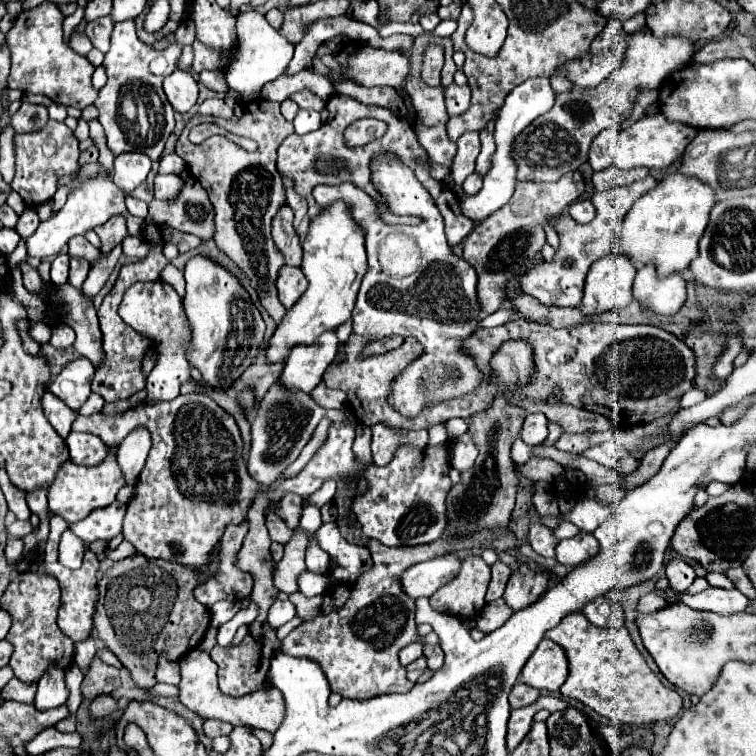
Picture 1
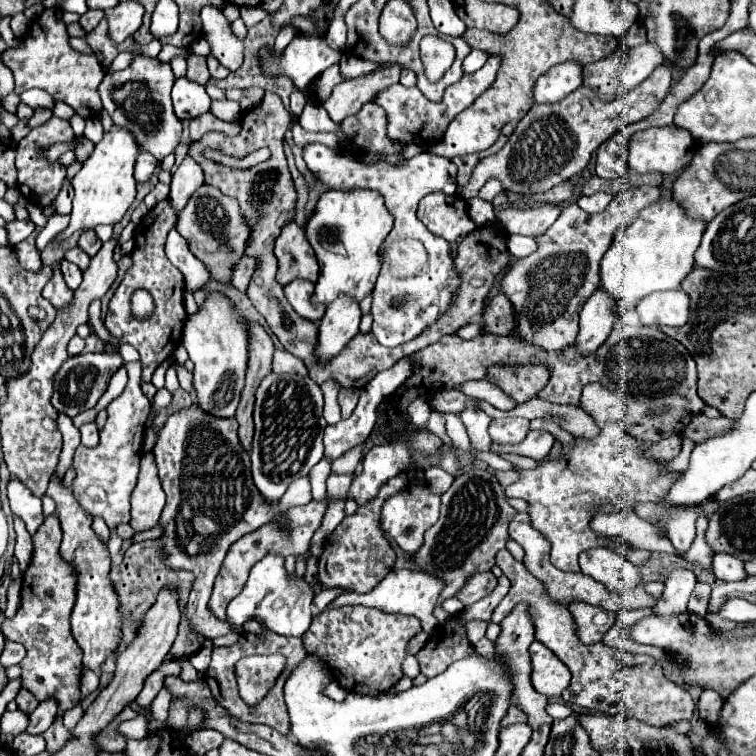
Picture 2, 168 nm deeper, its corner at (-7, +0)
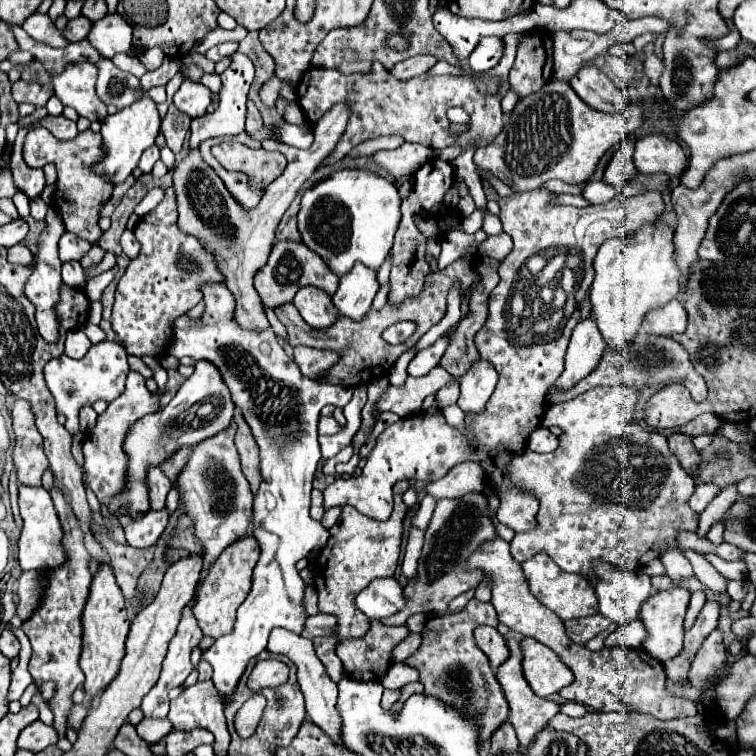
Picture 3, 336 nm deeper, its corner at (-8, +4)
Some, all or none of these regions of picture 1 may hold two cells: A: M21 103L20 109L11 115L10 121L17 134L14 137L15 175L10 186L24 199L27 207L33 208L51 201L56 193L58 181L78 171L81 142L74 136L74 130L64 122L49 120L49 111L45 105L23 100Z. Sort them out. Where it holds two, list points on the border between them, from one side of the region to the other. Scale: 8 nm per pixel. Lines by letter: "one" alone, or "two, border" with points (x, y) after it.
A: two, border (48, 119), (46, 124), (39, 130), (17, 134)

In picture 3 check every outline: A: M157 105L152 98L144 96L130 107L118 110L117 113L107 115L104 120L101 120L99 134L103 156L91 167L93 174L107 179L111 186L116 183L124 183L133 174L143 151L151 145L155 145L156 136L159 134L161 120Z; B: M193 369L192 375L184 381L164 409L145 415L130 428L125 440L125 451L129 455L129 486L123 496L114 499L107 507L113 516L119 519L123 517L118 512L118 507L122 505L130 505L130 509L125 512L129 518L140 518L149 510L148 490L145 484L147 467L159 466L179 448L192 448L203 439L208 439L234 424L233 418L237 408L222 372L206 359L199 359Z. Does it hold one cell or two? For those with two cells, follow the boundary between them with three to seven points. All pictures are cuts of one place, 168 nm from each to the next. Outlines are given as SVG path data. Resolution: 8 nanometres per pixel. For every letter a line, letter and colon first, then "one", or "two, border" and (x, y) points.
A: one
B: one

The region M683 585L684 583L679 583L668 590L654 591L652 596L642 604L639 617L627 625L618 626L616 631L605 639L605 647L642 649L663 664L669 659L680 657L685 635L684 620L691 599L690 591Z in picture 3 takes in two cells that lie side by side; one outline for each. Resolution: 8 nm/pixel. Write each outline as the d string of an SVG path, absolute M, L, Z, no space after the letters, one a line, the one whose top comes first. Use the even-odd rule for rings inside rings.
M679 583L668 590L654 591L652 596L642 604L639 614L648 629L648 637L643 640L641 649L663 664L669 659L680 657L683 652L684 620L691 599L690 591L683 585L684 583Z
M641 617L633 619L627 625L618 626L607 639L605 639L605 647L620 646L626 649L641 649L643 640L648 637L648 629L646 629Z

